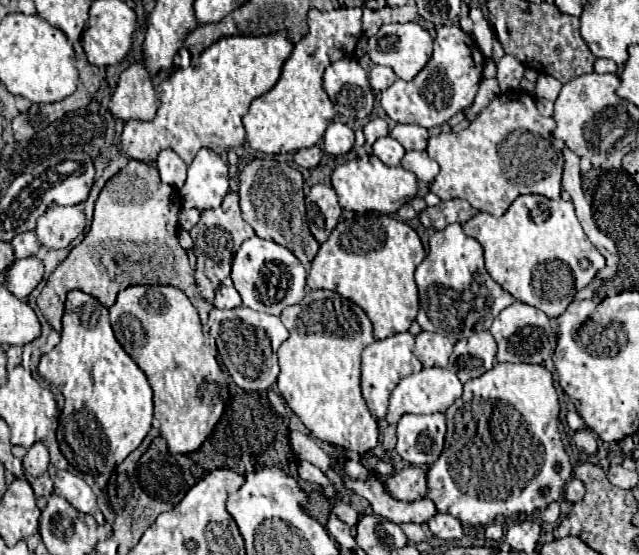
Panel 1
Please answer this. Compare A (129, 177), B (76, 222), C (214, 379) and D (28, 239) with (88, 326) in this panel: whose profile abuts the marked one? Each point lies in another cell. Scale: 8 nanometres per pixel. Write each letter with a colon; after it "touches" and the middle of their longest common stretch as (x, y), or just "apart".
A: touches (84, 293)
B: apart
C: touches (134, 363)
D: apart

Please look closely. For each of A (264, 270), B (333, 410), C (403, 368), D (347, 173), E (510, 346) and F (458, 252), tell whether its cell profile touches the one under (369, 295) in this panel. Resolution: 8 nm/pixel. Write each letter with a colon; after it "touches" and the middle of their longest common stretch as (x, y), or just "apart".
A: touches (305, 279)
B: touches (331, 290)
C: touches (391, 335)
D: touches (375, 213)
E: apart
F: touches (417, 287)

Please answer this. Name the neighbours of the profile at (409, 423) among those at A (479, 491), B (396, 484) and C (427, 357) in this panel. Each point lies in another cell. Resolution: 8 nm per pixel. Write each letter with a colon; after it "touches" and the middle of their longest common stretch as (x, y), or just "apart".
A: touches (443, 441)
B: touches (413, 465)
C: apart

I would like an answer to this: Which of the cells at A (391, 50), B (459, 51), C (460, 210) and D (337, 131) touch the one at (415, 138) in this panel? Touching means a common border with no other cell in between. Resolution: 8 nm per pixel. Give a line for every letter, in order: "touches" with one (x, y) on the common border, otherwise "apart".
A: apart
B: touches (413, 123)
C: apart
D: apart

